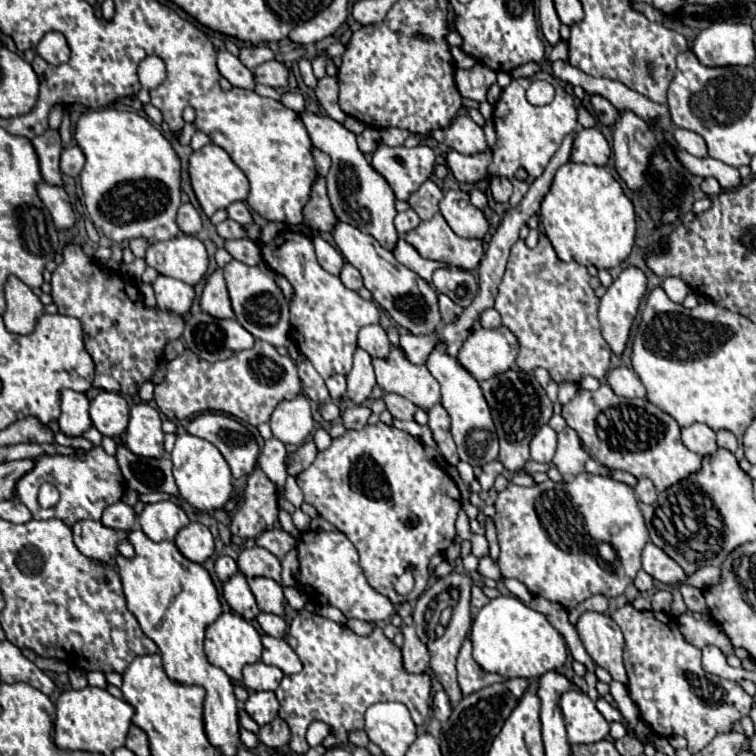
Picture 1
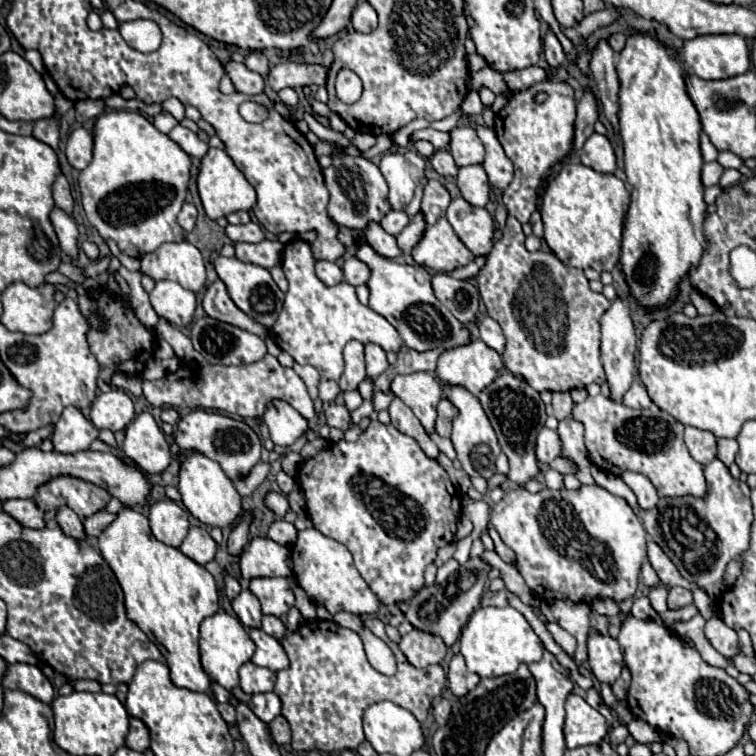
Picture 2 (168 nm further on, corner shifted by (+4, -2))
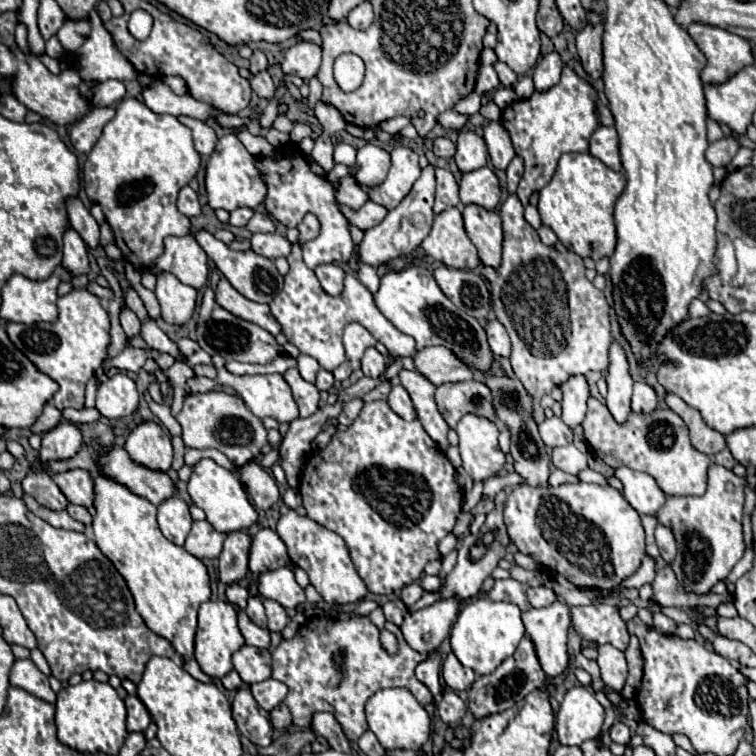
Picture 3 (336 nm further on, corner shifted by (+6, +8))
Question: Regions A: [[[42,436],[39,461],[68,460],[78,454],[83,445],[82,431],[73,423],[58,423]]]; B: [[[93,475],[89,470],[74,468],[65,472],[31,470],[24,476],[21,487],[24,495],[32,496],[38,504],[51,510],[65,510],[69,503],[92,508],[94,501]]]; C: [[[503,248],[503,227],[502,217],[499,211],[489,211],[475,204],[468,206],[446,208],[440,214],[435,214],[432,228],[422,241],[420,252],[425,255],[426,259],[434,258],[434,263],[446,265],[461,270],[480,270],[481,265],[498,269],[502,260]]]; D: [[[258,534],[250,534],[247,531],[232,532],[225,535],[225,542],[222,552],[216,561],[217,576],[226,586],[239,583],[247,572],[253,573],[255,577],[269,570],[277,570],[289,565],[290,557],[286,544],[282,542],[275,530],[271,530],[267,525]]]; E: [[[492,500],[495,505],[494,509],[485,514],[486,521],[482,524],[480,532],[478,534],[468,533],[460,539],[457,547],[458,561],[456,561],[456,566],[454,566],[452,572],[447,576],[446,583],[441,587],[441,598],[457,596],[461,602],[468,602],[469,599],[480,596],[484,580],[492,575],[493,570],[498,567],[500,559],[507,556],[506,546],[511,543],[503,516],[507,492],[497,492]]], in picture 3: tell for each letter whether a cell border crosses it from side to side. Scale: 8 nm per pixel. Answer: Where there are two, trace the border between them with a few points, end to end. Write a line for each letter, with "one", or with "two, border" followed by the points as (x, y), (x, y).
A: one
B: two, border (50, 472), (51, 479), (69, 502)
C: two, border (462, 207), (460, 210), (464, 229), (477, 250), (481, 264)
D: two, border (252, 534), (248, 553), (249, 570)
E: one

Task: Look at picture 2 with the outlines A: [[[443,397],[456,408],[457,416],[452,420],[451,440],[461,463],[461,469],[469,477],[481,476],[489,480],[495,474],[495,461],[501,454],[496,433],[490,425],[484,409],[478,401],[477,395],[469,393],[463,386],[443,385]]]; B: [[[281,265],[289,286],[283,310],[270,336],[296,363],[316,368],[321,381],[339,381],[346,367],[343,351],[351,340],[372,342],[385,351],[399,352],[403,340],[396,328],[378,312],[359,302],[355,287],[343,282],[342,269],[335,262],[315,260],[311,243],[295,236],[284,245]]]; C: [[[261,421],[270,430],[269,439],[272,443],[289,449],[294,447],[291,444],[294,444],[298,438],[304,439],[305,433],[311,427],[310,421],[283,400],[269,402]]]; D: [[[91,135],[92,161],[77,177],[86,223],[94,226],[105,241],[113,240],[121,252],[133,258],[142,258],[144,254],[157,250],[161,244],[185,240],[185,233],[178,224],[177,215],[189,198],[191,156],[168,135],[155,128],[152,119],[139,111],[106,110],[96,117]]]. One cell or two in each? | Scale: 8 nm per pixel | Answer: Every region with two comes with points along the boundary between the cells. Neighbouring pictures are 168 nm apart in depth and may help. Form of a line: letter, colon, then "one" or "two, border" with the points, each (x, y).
A: one
B: two, border (317, 260), (314, 264), (314, 271), (321, 281), (328, 285), (342, 282)
C: one
D: one

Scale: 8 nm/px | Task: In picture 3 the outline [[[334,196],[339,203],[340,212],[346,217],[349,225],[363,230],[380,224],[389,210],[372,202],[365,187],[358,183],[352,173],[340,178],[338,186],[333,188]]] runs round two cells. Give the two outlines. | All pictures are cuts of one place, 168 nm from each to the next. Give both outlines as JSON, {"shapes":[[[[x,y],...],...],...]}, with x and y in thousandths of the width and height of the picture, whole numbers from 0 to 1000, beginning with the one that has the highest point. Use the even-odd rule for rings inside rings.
{"shapes":[[[[466,229],[450,235],[447,246],[440,249],[440,253],[447,269],[466,275],[467,279],[474,279],[474,275],[478,275],[488,265],[483,247],[474,242]]],[[[489,263],[478,275],[474,275],[474,279],[467,279],[466,275],[452,269],[448,269],[448,276],[460,291],[462,298],[471,299],[471,302],[480,304],[481,308],[488,302],[497,299],[497,296],[503,296],[515,280],[512,275],[492,267]]]]}

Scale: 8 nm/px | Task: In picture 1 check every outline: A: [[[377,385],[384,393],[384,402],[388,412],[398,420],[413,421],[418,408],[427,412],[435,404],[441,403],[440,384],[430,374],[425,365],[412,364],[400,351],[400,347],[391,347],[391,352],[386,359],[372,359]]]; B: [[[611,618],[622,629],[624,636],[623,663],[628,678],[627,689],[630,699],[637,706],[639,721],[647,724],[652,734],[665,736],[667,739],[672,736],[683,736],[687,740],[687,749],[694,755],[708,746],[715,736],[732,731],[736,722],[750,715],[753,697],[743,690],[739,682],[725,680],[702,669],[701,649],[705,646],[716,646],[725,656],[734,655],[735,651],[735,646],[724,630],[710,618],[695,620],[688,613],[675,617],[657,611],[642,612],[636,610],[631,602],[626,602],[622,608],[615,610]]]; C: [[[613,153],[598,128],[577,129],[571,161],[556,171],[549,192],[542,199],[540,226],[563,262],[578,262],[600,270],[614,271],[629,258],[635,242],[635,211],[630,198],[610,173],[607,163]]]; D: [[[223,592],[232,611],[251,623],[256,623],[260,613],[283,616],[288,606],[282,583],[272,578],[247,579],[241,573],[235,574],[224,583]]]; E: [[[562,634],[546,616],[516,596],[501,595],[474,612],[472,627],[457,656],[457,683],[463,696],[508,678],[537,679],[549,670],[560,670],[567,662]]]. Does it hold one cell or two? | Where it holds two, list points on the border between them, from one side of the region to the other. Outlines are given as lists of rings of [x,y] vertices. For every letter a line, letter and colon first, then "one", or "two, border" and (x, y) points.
A: two, border (384, 393), (393, 392), (403, 395), (417, 408)
B: two, border (677, 617), (676, 622), (680, 634), (689, 643), (696, 645), (700, 649)
C: two, border (571, 161), (589, 164), (606, 167)
D: two, border (247, 579), (246, 581), (254, 596), (257, 608), (261, 612)
E: two, border (469, 636), (473, 659), (486, 671), (495, 672), (505, 678)

